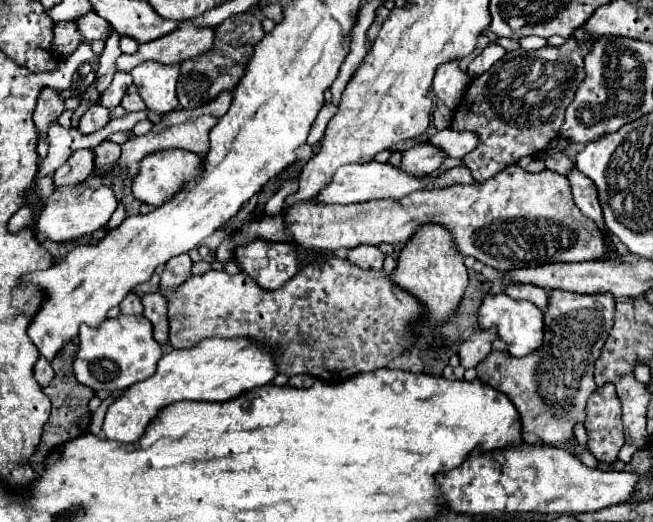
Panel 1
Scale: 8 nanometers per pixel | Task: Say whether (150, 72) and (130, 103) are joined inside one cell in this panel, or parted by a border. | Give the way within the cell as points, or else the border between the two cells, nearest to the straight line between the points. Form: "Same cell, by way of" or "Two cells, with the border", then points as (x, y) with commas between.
Two cells, with the border (133, 84), (137, 86), (140, 98), (145, 102), (146, 108)

